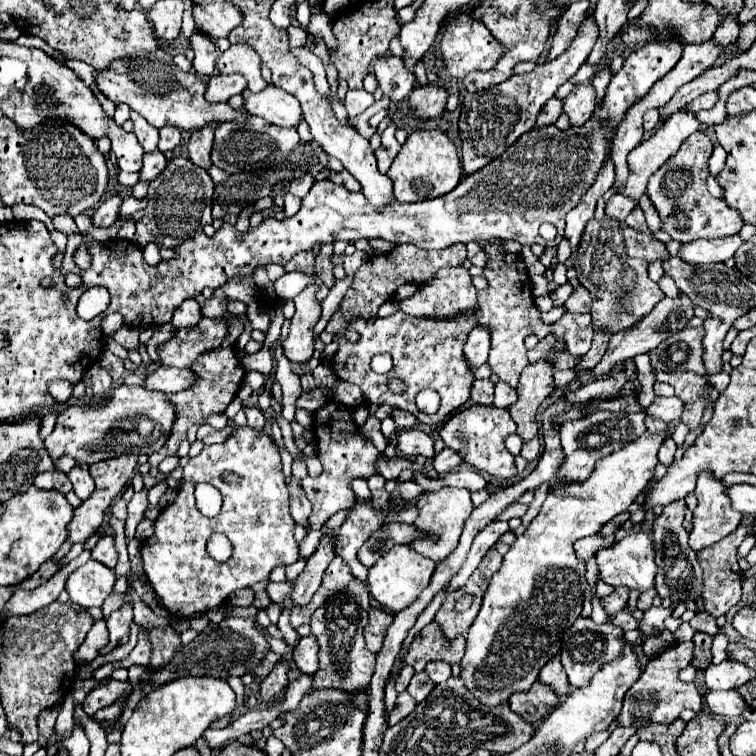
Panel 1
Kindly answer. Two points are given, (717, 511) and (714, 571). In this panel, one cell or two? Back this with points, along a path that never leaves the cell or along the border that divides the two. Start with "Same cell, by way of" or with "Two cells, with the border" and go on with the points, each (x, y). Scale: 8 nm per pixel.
Two cells, with the border (697, 553), (701, 553), (701, 550), (709, 549), (709, 546), (720, 542), (744, 522)

